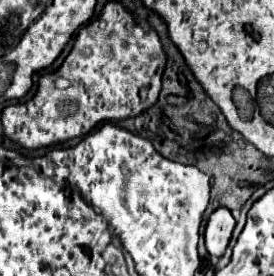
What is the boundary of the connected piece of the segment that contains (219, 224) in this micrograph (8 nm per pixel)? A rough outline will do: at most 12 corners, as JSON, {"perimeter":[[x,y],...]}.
{"perimeter":[[230,209],[208,217],[204,239],[212,257],[224,255],[236,219]]}

